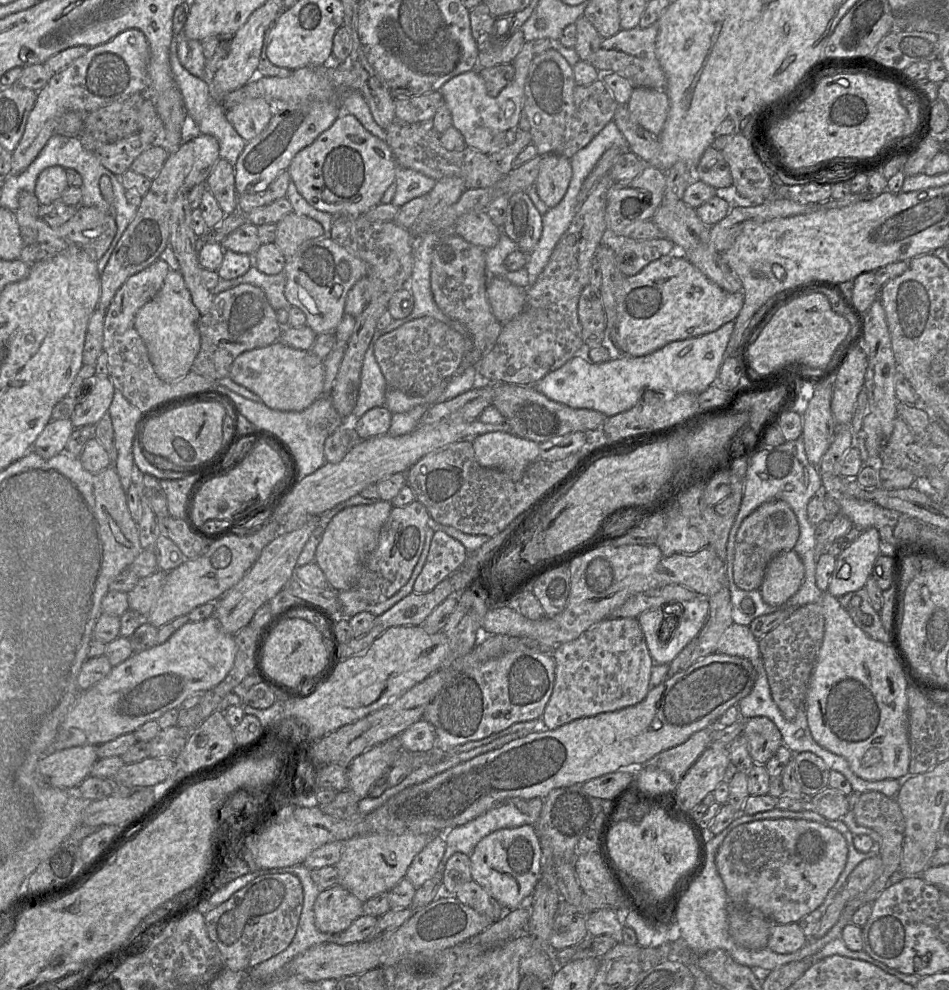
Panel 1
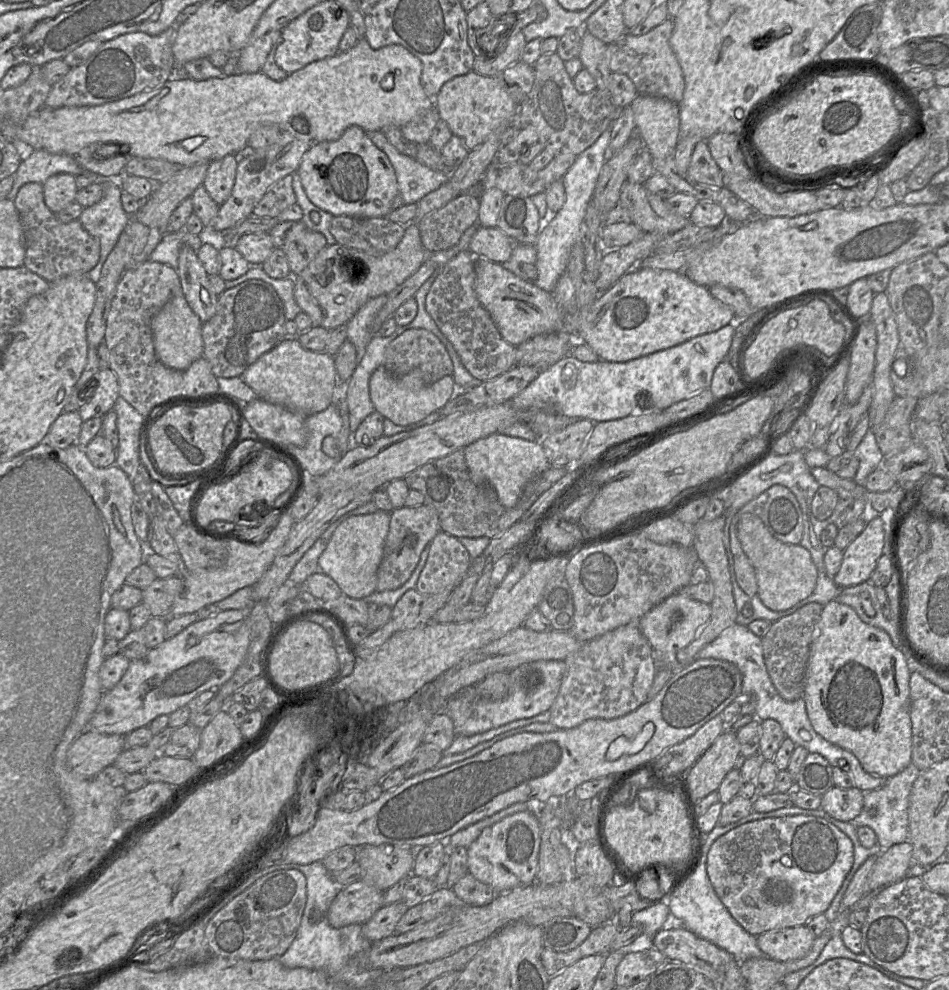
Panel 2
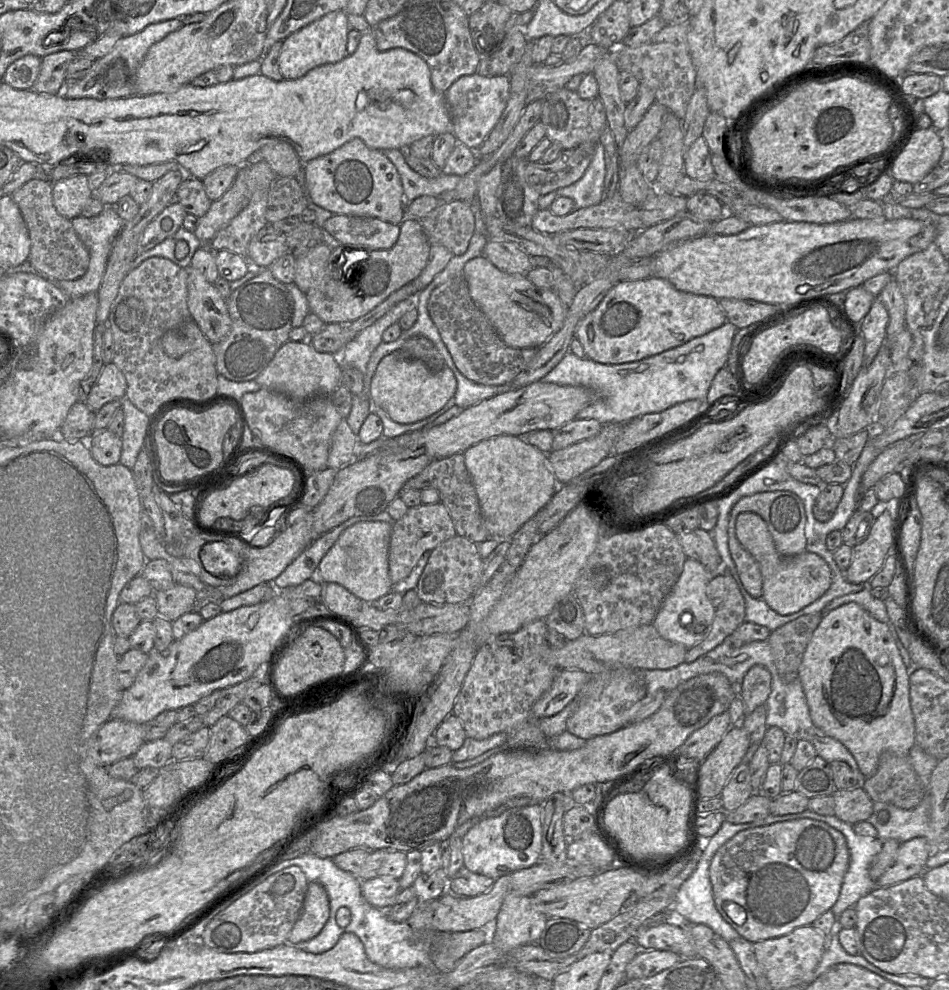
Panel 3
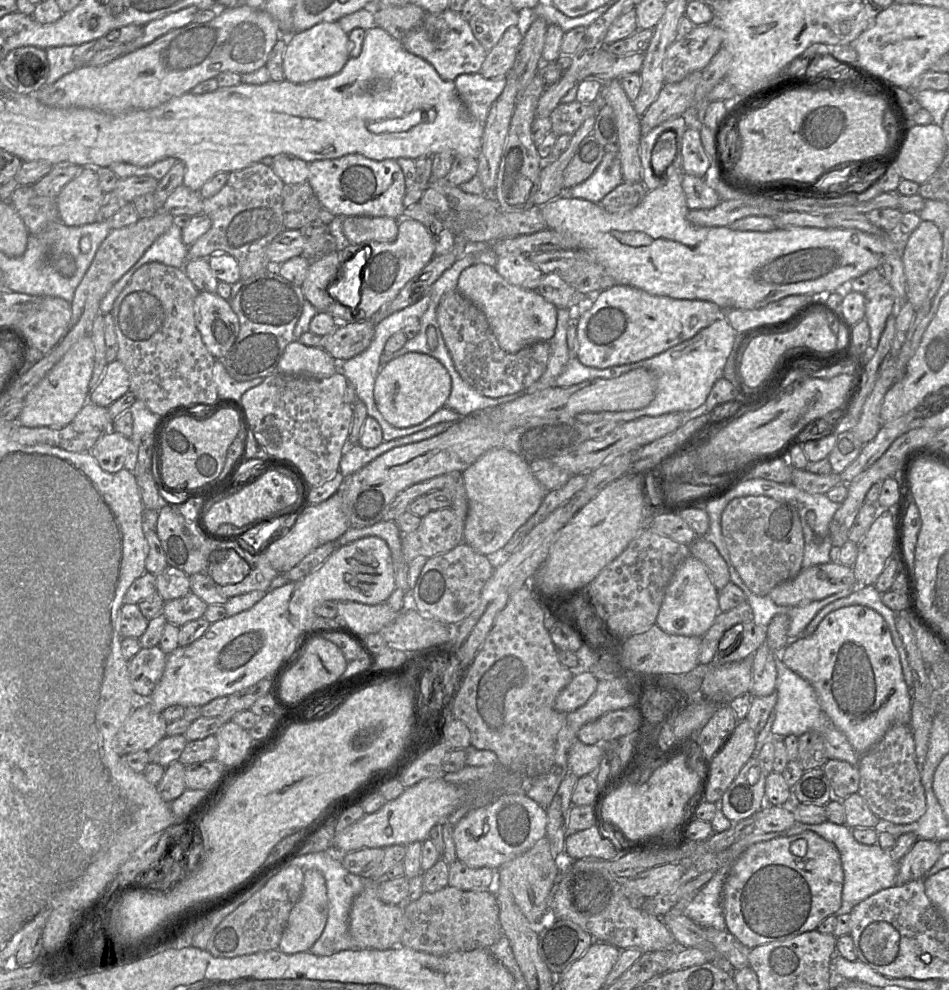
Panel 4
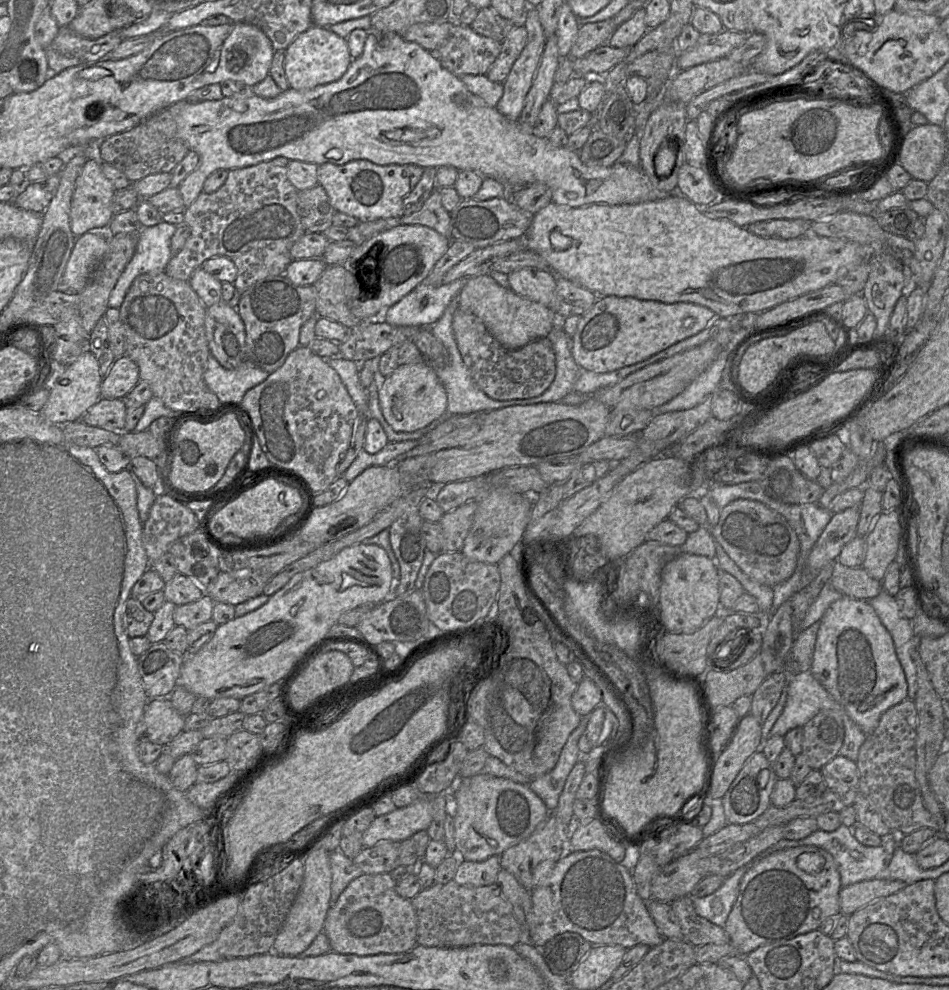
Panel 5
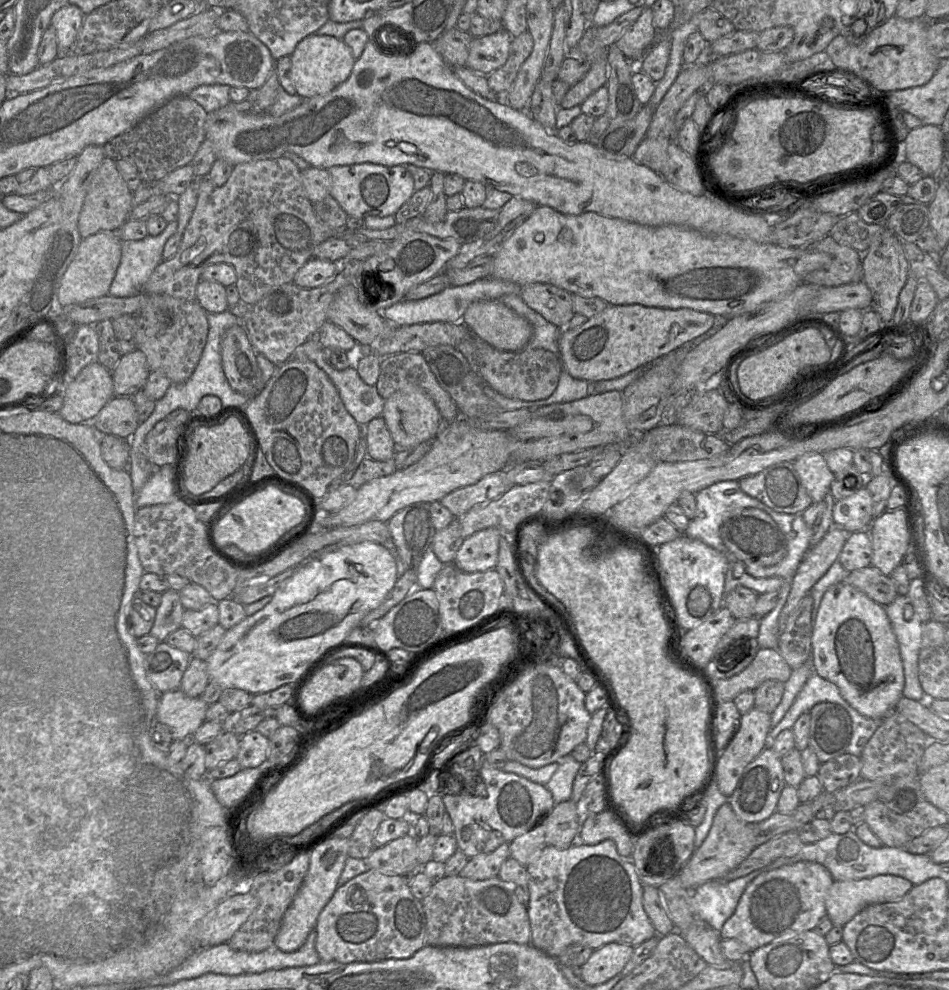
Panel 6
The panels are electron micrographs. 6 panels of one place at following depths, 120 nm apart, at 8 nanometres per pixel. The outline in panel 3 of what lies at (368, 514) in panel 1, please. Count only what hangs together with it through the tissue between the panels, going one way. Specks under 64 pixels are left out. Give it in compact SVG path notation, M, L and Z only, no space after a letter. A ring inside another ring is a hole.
M359 521L344 530L319 563L316 577L321 583L336 583L366 603L389 594L394 586L388 571L392 525L383 521Z

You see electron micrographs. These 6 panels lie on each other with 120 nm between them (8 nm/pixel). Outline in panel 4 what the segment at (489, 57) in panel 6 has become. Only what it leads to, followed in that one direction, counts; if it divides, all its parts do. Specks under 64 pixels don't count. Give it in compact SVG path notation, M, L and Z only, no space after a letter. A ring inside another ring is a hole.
M449 8L441 13L426 13L421 24L401 40L404 48L429 62L445 81L454 81L461 74L478 73L487 51L472 33L470 24L460 12Z

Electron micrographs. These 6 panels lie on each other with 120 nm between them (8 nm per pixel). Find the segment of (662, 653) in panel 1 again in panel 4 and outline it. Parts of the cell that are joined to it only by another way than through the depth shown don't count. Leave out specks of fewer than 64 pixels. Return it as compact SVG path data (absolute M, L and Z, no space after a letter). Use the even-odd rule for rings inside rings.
M688 556L678 566L667 585L656 625L667 634L703 637L719 613L718 590L704 564Z

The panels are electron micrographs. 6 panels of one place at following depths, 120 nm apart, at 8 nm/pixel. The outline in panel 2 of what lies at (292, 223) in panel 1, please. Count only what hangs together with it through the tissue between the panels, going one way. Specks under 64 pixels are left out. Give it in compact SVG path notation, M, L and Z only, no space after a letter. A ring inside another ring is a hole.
M300 221L295 222L281 248L287 257L291 276L299 275L327 245L326 238L321 233L308 229Z

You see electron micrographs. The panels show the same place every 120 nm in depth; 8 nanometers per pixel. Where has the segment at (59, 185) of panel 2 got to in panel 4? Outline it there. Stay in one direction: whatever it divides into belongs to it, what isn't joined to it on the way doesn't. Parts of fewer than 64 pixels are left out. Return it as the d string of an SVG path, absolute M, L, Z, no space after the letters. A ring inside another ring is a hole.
M82 167L56 197L60 220L66 226L81 226L99 220L104 193L99 187L96 169Z

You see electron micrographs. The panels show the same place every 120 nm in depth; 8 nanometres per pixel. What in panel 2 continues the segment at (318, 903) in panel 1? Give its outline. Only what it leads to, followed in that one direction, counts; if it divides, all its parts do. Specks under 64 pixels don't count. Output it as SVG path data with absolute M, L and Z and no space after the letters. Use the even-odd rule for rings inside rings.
M359 880L343 887L331 902L327 919L334 928L366 923L382 906L383 892Z

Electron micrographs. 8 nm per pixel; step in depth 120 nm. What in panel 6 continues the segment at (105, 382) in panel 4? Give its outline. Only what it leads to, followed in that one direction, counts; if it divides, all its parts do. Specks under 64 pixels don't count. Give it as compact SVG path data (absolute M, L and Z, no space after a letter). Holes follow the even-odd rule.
M141 350L122 355L112 371L114 396L133 396L138 390L143 390L150 372Z

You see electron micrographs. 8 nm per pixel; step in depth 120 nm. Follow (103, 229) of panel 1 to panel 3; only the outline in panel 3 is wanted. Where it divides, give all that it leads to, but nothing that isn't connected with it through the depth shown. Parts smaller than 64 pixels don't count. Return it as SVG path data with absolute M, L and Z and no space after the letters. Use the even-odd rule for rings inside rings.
M34 178L11 196L19 207L29 232L31 247L28 261L32 267L48 280L75 280L87 272L89 251L76 234L71 220L57 212L53 204L52 185L47 178Z

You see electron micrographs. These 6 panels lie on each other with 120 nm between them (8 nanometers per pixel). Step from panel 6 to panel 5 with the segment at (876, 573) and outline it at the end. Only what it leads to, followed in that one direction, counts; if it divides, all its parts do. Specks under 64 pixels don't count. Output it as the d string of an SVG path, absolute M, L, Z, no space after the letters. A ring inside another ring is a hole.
M837 561L829 583L843 595L856 599L872 599L884 590L882 581L870 576L863 567L847 567Z

